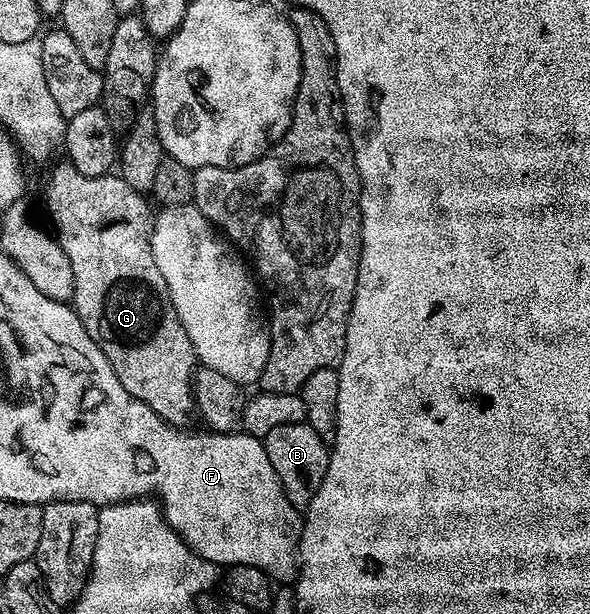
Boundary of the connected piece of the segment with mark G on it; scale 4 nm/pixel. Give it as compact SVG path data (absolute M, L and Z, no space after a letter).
M60 159L60 162L53 167L52 174L48 177L48 186L44 189L44 205L48 208L48 217L52 220L53 227L56 228L54 237L60 242L62 250L70 259L70 265L73 268L73 295L70 301L76 314L82 319L82 327L86 327L90 339L94 339L94 343L98 343L98 347L106 355L110 367L114 367L114 375L118 375L118 383L122 383L122 387L126 387L126 391L130 391L130 395L134 395L134 399L146 403L146 407L150 407L150 411L154 411L154 415L158 415L168 425L184 427L189 424L187 421L196 413L196 396L192 390L192 379L198 368L198 362L194 347L190 343L190 335L186 335L186 327L182 327L182 319L178 319L178 311L170 299L166 279L162 279L162 271L158 271L158 263L154 263L154 251L152 250L154 209L148 206L147 200L149 201L149 198L145 194L130 187L130 183L126 183L123 177L119 175L87 177L79 173L67 159Z

